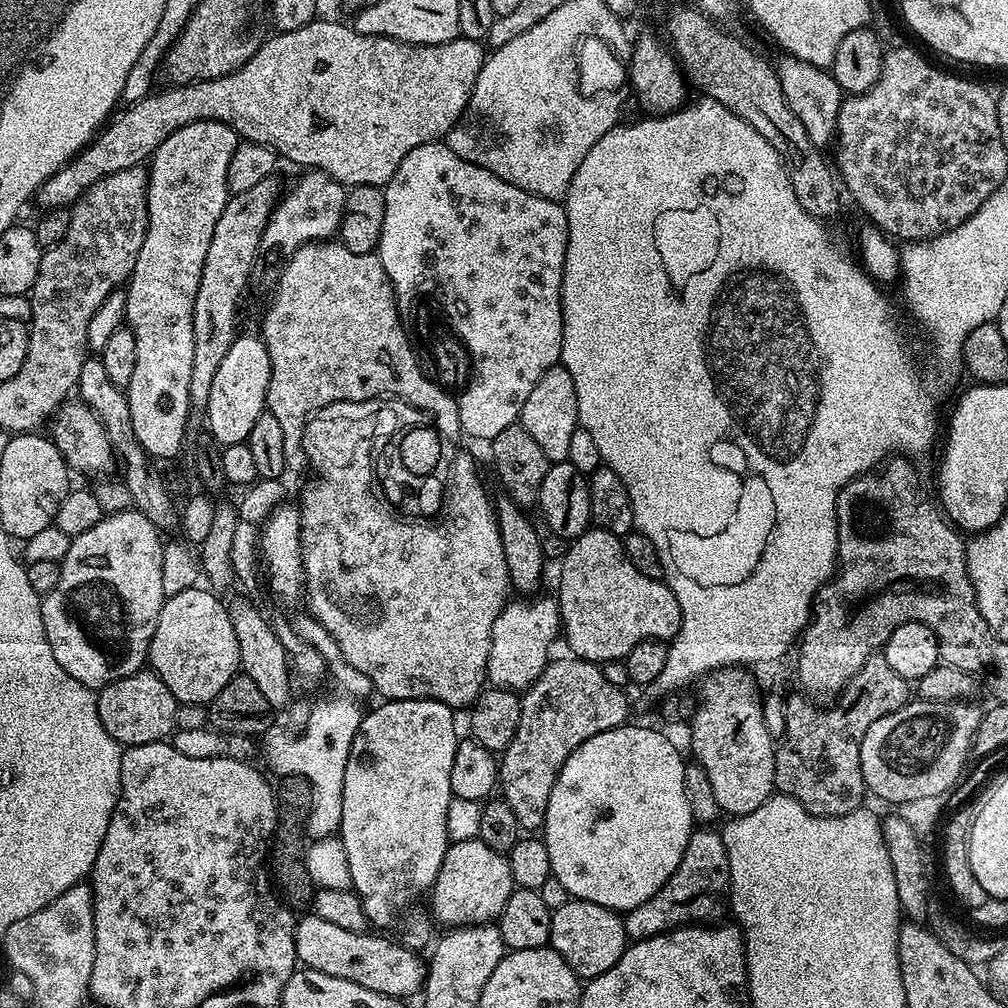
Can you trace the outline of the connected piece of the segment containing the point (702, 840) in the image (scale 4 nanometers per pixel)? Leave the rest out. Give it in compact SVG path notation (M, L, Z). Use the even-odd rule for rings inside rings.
M708 826L697 827L686 842L682 862L678 862L678 870L670 874L666 886L662 886L662 890L658 890L654 898L642 902L642 906L630 910L623 917L629 941L645 940L660 932L671 932L674 928L687 926L693 922L712 922L717 919L714 909L700 908L700 904L706 903L711 896L729 891L728 855L724 838L719 831L711 832L712 830Z

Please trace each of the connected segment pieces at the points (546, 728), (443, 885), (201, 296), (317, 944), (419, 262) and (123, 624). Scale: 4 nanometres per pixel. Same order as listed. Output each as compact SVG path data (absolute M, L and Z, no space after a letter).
M567 658L568 660L549 659L544 669L533 679L532 684L523 693L520 701L518 730L510 746L498 760L498 788L502 798L514 810L514 818L521 829L543 829L546 818L546 806L550 802L550 790L570 754L590 738L606 730L614 730L625 723L628 716L628 692L613 686L607 680L603 667L591 660Z
M478 838L452 842L449 843L446 858L430 889L430 912L435 923L445 924L443 927L448 930L470 924L486 924L499 917L502 906L506 906L506 898L510 898L512 891L514 885L505 853L495 852Z
M275 175L267 176L258 186L245 192L237 192L222 210L214 226L214 238L206 250L206 262L202 266L202 278L198 282L198 294L194 298L194 363L190 376L192 408L205 409L209 402L210 387L226 350L230 350L238 335L236 329L236 303L248 284L252 263L260 252L260 239L268 216L282 195L282 187Z
M315 914L307 915L296 920L294 932L296 959L303 967L330 974L334 978L358 982L358 986L366 986L366 990L374 990L383 996L405 998L404 996L412 996L415 992L417 995L423 989L426 964L423 959L420 961L416 957L419 955L413 949L384 934L342 930Z
M433 142L423 144L406 158L394 170L394 174L389 178L388 183L383 185L384 197L386 198L386 218L382 218L382 234L380 235L380 246L378 255L384 273L390 278L392 289L396 295L396 309L400 312L401 321L409 322L416 316L416 311L420 308L423 300L429 302L443 302L444 308L448 308L452 320L456 320L456 328L464 332L464 340L472 344L468 352L470 357L470 377L472 381L468 384L468 389L464 393L459 393L458 403L460 405L460 430L466 437L473 436L476 440L490 442L506 426L517 423L520 419L520 411L538 378L546 370L557 367L560 364L560 347L564 337L564 311L560 305L560 291L564 281L564 263L566 262L566 250L568 249L568 213L563 203L548 200L538 194L530 194L494 174L477 164L466 162L454 154L454 150L448 148L447 143Z
M137 510L105 515L98 526L90 526L86 534L71 537L71 544L60 561L58 586L40 601L42 626L58 666L62 666L70 678L78 678L82 686L93 690L141 671L165 599L162 590L162 533Z

